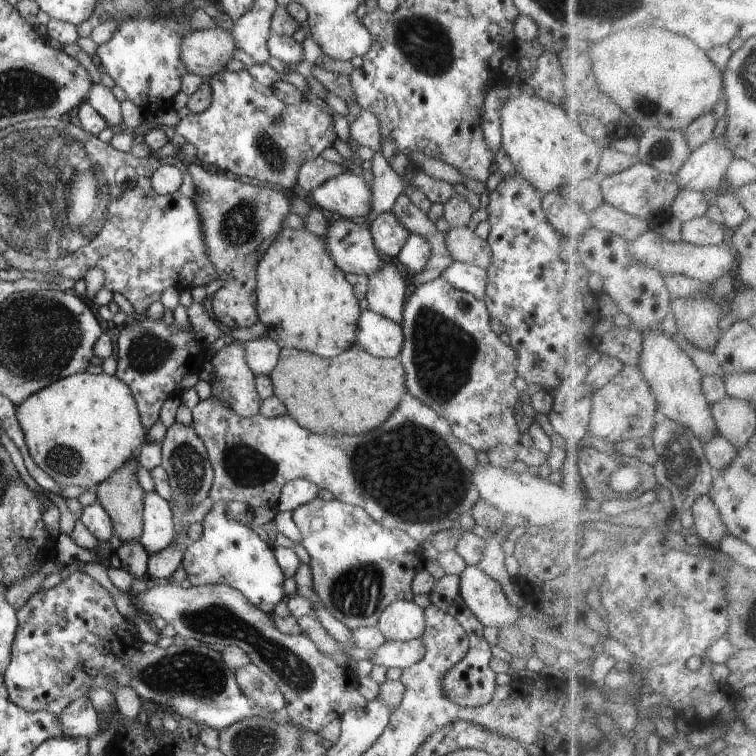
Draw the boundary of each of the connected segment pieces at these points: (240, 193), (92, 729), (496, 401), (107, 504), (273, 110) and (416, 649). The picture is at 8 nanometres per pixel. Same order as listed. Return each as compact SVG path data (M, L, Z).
M188 163L188 172L192 177L196 194L193 198L201 222L203 223L203 236L205 249L210 262L215 266L217 279L222 280L222 287L212 295L212 314L214 318L228 326L228 328L246 328L256 324L259 316L256 310L257 289L257 251L269 236L275 235L282 229L282 220L292 213L290 198L282 192L266 187L245 184L238 180L232 180L222 174L212 174L204 170L200 164Z
M84 697L71 702L58 715L61 727L67 736L94 738L100 731L99 716L94 710L90 699Z
M440 276L418 285L409 292L409 295L405 297L402 320L400 325L403 328L404 342L400 354L396 358L399 359L405 370L407 392L414 398L427 404L430 408L433 408L441 417L444 417L450 425L451 433L464 442L465 445L471 446L473 449L477 447L479 449L490 450L495 445L517 446L521 435L520 431L518 431L516 418L514 417L515 404L518 402L520 395L514 387L514 379L518 376L515 369L517 356L514 349L502 342L498 335L490 328L491 314L483 299L476 298L469 292L455 289L444 277Z
M138 455L129 459L118 470L115 470L104 482L94 488L97 494L97 502L111 518L114 534L122 543L138 541L143 531L143 496L145 490L137 483L135 472L140 468Z
M246 68L241 71L224 69L217 72L209 78L209 85L212 91L212 104L209 108L200 114L190 113L186 118L180 119L175 127L175 134L180 134L188 143L193 144L197 148L197 158L208 166L216 166L224 172L232 172L236 176L252 178L258 182L276 184L286 192L294 191L304 162L322 156L325 149L332 147L338 137L328 112L316 108L305 99L292 106L278 100L270 87L256 81Z
M422 638L409 641L386 641L373 652L371 660L374 665L382 665L386 669L392 667L405 669L425 657L426 647Z

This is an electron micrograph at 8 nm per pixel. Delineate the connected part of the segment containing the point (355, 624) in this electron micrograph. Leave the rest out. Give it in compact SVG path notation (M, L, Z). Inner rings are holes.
M320 496L296 507L291 512L293 521L301 532L301 544L310 555L309 567L317 596L325 609L350 630L360 627L376 627L382 611L394 601L412 601L411 582L417 572L423 570L423 548L409 534L402 531L387 531L374 522L360 507L332 499L325 501Z

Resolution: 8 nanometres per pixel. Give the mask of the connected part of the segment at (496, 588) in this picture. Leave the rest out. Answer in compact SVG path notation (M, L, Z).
M467 565L459 575L459 591L484 627L500 629L520 618L520 609L508 600L501 584L476 565Z

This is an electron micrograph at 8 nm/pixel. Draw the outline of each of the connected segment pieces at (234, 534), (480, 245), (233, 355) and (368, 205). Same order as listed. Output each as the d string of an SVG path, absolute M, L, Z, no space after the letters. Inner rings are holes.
M214 503L212 510L202 521L202 536L197 541L188 544L183 560L180 564L188 573L187 579L192 585L228 585L239 590L250 602L253 602L261 611L272 614L274 607L282 599L286 599L283 570L278 566L273 553L273 546L266 543L248 525L230 520L226 516L226 503Z
M468 227L449 228L445 233L445 245L454 261L487 269L492 262L491 248L486 239L478 237Z
M241 342L222 345L208 362L215 379L211 382L211 396L222 401L234 414L252 418L259 413L261 399L255 387L255 376L245 359L245 344Z
M340 173L315 188L310 196L320 209L344 218L366 218L372 210L371 186L362 175Z

